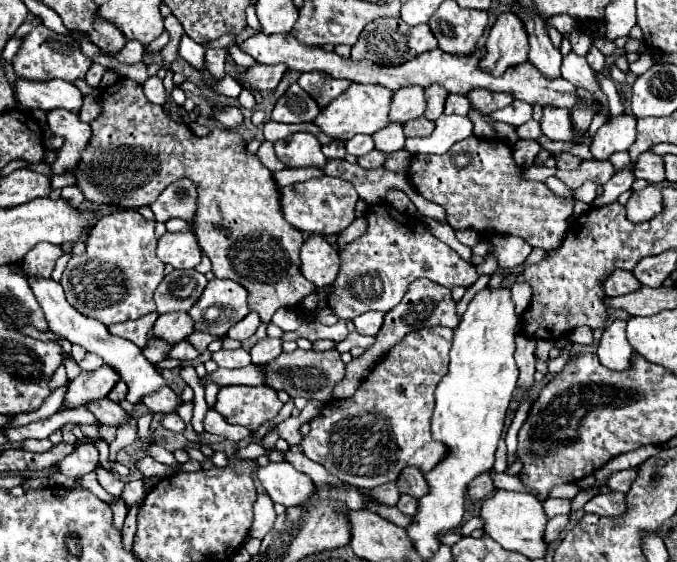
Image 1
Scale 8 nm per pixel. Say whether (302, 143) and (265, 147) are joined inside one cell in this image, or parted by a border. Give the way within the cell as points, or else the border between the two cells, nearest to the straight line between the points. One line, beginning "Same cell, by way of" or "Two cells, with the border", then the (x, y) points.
Two cells, with the border (273, 143), (276, 156), (280, 159), (280, 162), (284, 163), (284, 166), (286, 166), (286, 168)

